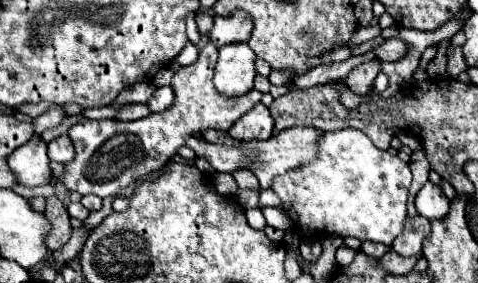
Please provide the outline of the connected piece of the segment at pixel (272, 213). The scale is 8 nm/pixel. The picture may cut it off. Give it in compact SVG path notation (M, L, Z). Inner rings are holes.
M265 207L263 215L267 219L267 225L275 227L275 229L291 229L291 221L287 221L287 215L283 215L283 211L279 211L277 207Z

